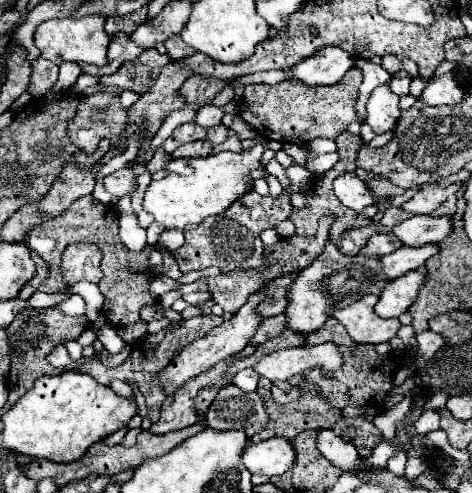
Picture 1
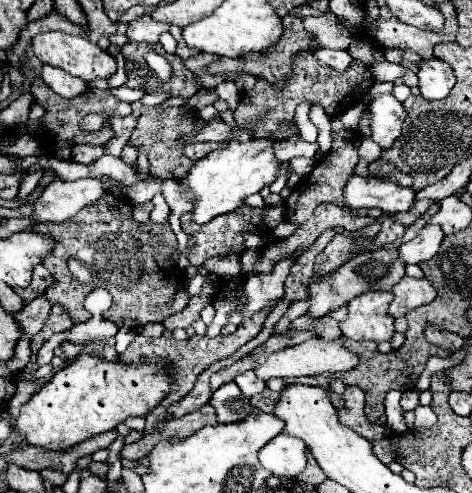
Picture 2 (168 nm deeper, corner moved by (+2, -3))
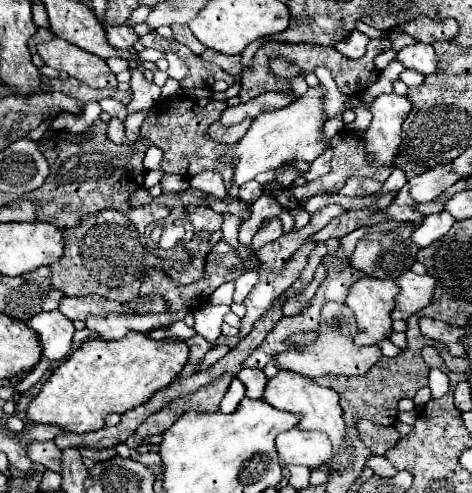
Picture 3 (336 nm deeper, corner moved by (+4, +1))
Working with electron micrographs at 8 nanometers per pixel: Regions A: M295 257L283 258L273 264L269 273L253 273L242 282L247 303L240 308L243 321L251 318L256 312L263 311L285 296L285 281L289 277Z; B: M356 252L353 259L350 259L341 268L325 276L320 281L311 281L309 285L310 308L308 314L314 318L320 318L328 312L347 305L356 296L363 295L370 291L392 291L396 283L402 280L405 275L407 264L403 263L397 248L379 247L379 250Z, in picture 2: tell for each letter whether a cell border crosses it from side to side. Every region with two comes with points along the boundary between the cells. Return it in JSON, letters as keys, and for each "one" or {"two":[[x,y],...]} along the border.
{"A":"one","B":"one"}

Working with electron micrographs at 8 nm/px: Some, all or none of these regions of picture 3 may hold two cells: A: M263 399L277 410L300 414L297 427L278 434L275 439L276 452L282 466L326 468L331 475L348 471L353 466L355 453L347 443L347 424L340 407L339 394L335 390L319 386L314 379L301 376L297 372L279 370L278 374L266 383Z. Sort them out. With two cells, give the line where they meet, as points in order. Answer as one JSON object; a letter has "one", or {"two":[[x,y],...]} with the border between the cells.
{"A":{"two":[[297,428],[317,430],[329,439],[331,453],[324,463],[324,467]]}}

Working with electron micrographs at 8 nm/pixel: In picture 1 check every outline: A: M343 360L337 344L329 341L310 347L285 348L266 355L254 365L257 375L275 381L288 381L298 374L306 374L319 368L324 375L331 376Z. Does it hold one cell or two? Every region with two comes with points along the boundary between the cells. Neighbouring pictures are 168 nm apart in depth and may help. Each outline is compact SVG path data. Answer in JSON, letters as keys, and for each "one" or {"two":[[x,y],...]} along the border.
{"A":"one"}

